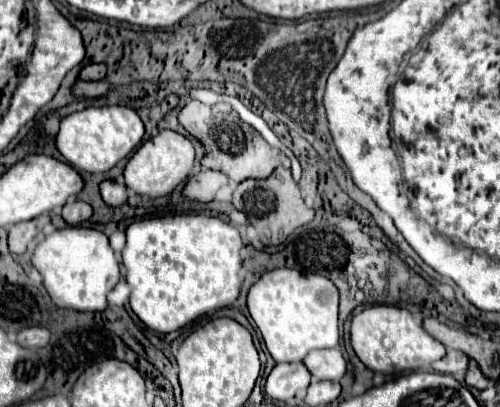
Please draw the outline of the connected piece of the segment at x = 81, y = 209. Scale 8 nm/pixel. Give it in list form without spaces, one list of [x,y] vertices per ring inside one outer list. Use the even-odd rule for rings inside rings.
[[[72,201],[72,203],[66,203],[64,209],[62,209],[62,219],[68,223],[68,225],[82,225],[86,223],[88,219],[92,217],[92,207],[84,201]]]

